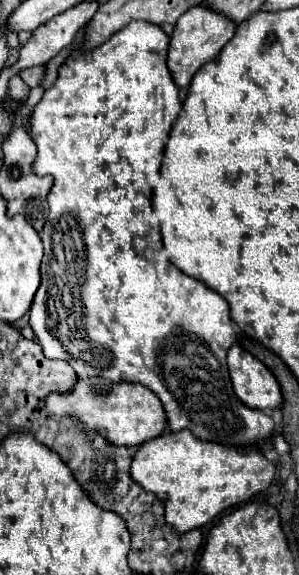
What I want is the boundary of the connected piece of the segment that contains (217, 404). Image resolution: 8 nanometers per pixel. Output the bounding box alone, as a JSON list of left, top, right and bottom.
[29,21,275,447]

